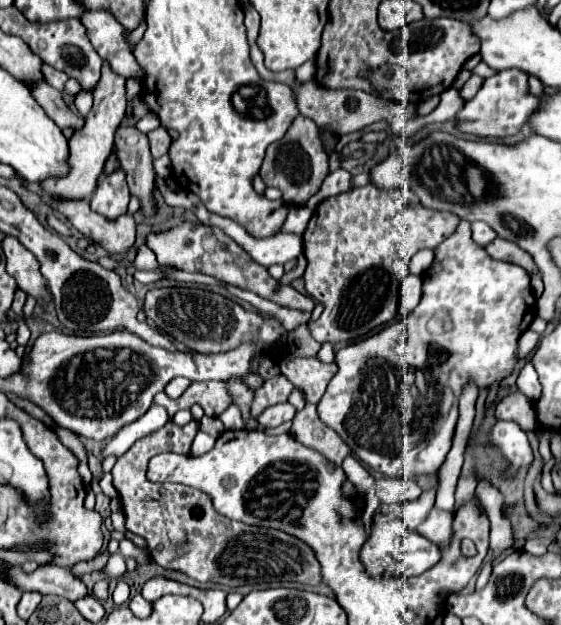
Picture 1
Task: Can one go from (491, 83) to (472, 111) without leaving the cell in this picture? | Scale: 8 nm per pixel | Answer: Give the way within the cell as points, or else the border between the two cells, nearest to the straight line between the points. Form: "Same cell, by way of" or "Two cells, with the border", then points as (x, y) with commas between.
Same cell, by way of (482, 97)

